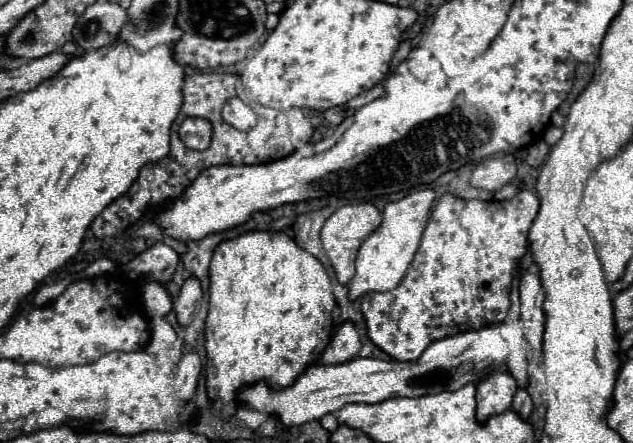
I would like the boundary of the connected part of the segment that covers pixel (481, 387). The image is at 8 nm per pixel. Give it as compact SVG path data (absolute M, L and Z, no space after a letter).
M497 371L477 385L477 419L485 423L489 417L511 409L517 383L508 372Z

